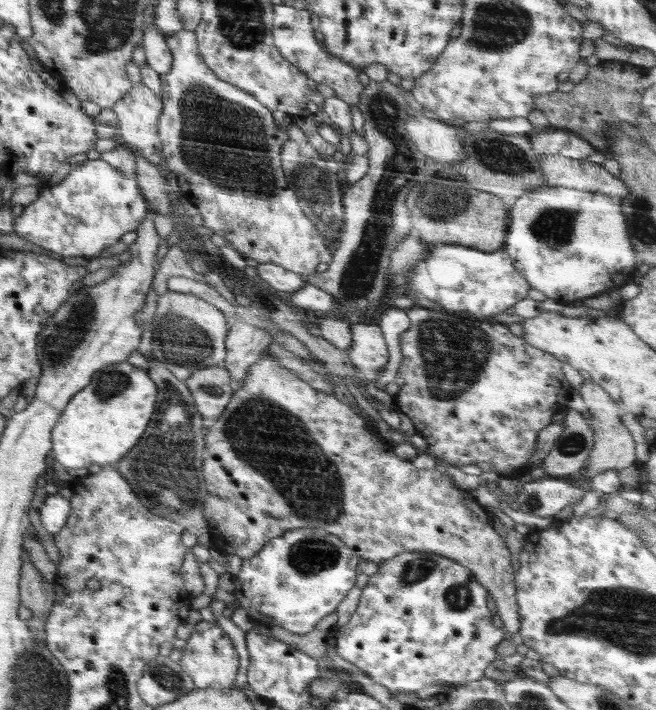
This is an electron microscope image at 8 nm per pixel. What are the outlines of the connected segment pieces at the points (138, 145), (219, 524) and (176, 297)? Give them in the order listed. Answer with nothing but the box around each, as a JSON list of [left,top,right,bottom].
[[111,61,164,167],[203,348,520,633],[152,291,229,381]]

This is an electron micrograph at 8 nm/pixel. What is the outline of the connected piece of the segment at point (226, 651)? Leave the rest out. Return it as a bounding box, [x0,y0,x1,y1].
[179,620,238,690]

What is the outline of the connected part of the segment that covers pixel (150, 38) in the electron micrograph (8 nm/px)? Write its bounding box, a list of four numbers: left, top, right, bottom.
[142,24,172,75]

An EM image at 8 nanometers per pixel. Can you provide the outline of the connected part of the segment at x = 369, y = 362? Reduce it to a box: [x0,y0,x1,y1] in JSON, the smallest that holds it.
[346,320,389,379]

